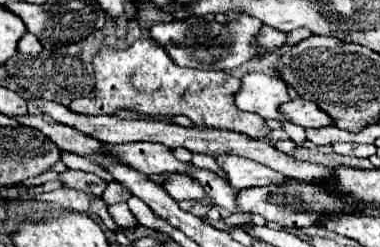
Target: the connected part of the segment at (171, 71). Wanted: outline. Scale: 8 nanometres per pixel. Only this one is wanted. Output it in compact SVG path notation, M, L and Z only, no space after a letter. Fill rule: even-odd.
M139 39L127 49L103 49L97 53L95 65L95 89L89 97L75 99L69 109L81 115L113 115L119 109L131 109L141 115L157 117L157 115L187 115L195 125L217 127L227 131L237 131L253 139L269 137L271 129L265 119L255 113L243 113L235 107L235 91L239 91L239 79L225 71L199 71L199 69L183 69L171 63L169 55L151 47L157 45L151 39Z

